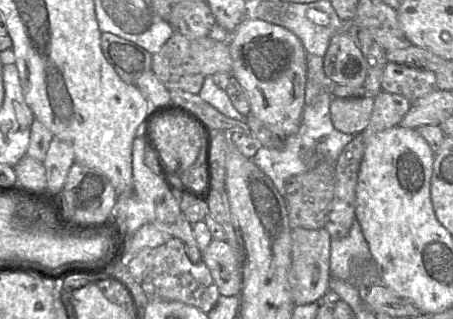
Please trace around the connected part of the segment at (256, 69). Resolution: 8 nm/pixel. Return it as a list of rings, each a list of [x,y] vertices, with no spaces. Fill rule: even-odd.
[[[246,18],[228,39],[233,75],[246,91],[250,113],[286,136],[298,132],[305,104],[307,52],[290,30],[263,20]]]

